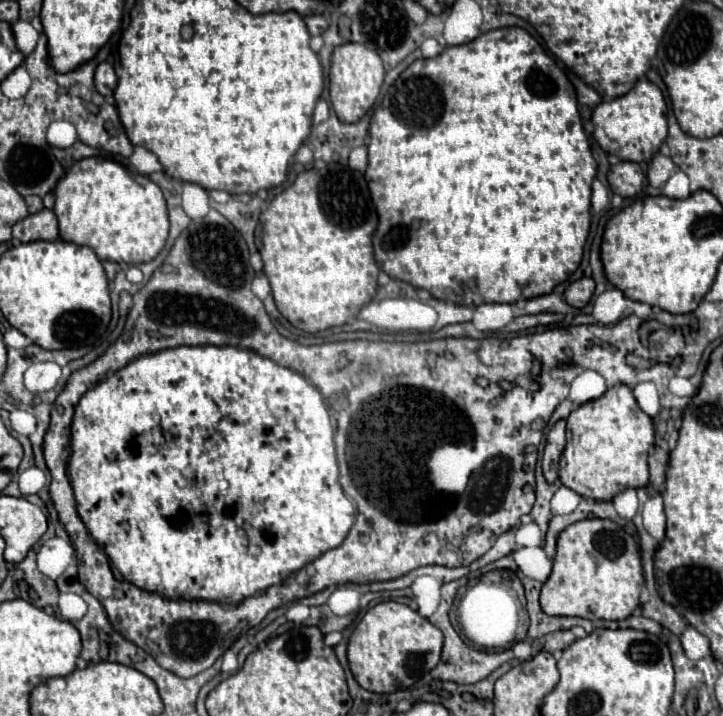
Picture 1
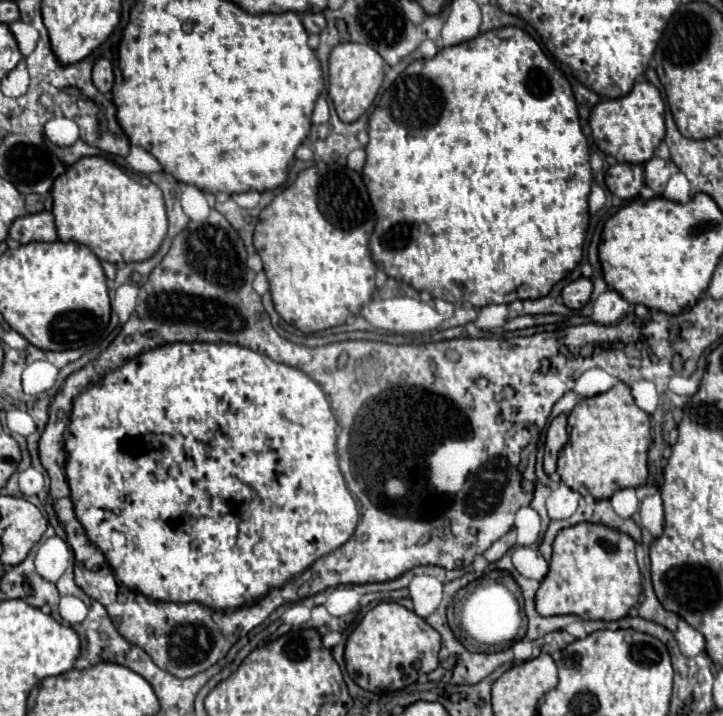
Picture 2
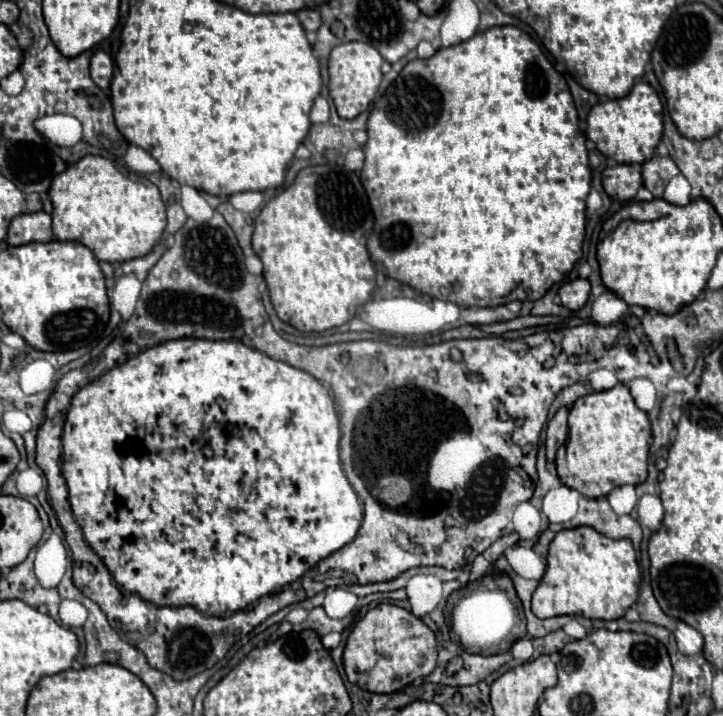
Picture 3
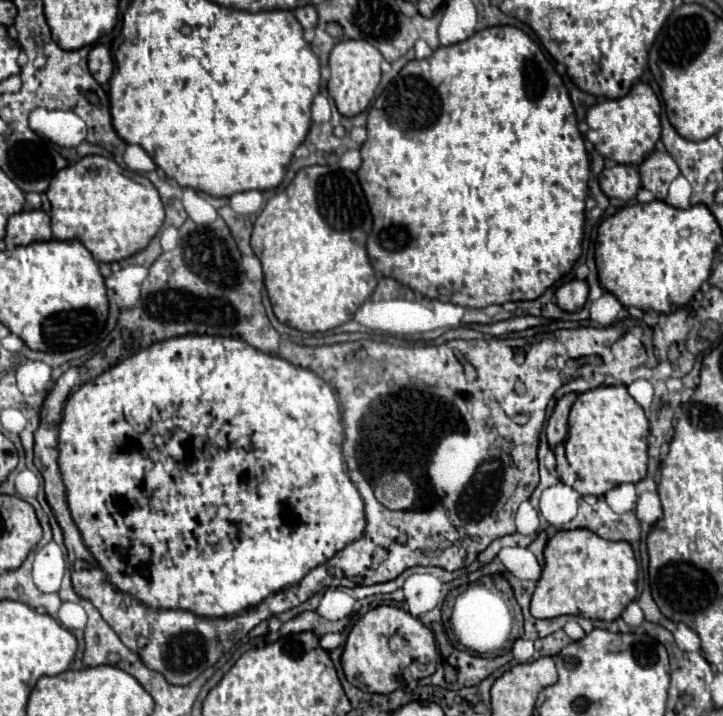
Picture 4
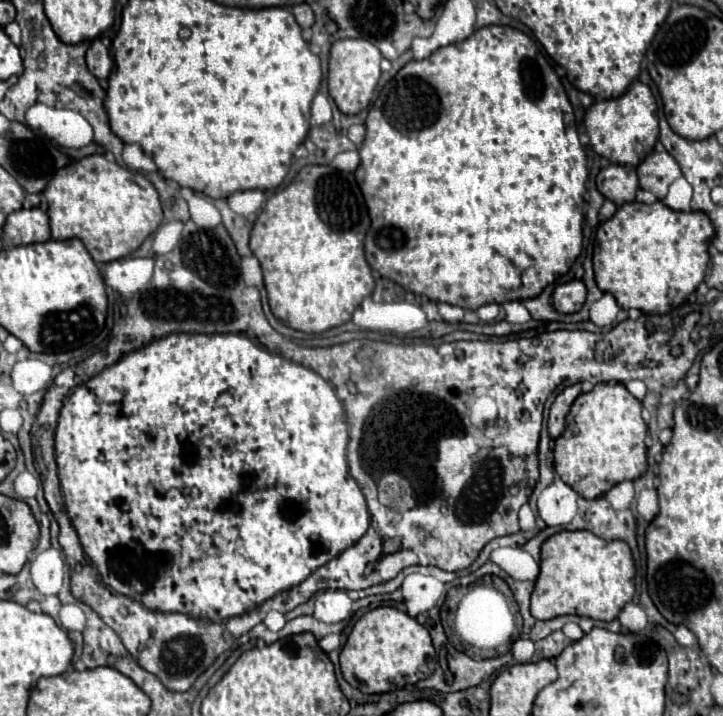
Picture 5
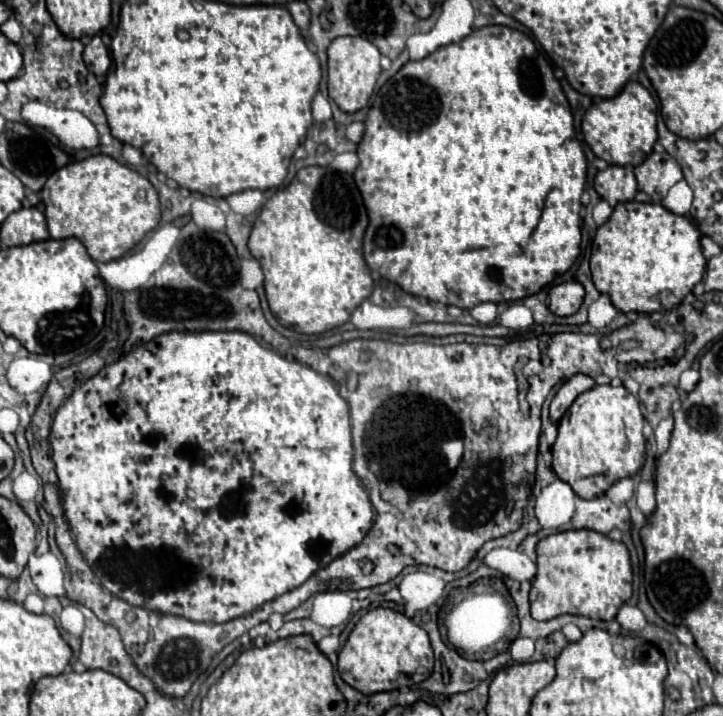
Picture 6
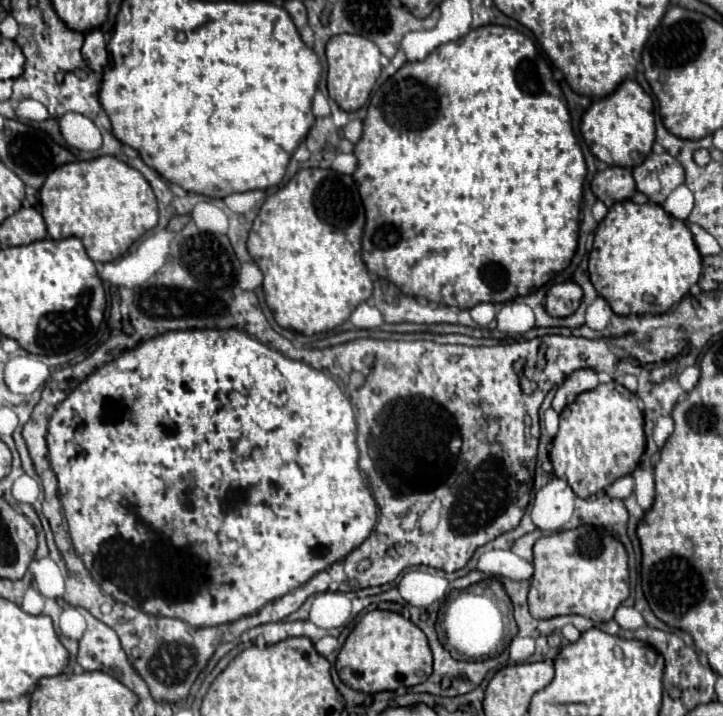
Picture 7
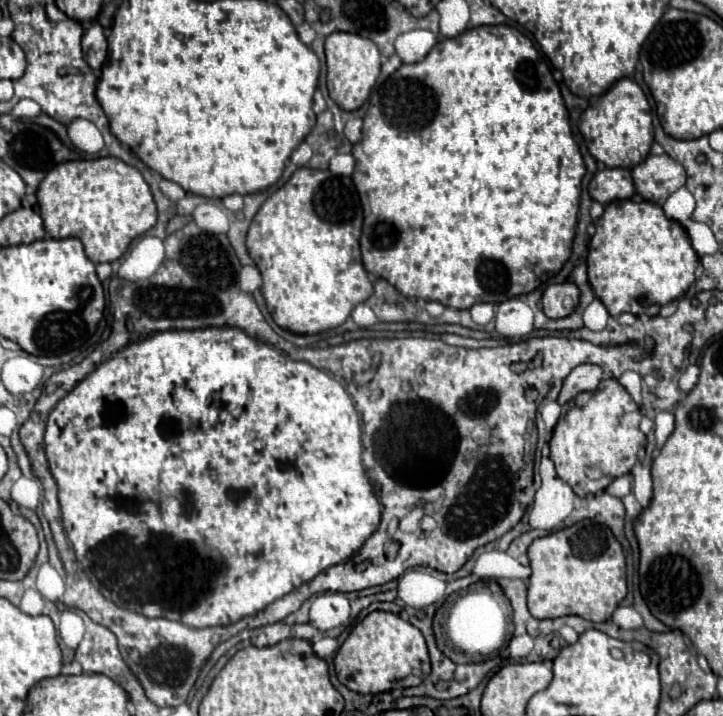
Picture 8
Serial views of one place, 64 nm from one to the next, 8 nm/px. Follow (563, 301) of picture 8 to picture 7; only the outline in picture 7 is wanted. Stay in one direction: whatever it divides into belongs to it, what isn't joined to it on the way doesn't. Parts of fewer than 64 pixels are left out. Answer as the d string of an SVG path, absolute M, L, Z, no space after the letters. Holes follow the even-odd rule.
M576 282L554 284L546 292L546 304L544 304L544 308L554 318L570 316L580 306L580 298L582 298L582 288Z

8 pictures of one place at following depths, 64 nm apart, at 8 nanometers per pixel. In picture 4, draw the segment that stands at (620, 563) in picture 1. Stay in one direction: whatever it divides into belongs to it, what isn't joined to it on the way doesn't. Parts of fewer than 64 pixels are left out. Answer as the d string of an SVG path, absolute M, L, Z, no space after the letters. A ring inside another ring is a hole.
M560 530L544 548L542 576L532 594L534 618L576 614L592 620L616 620L636 598L638 566L628 542L610 542L590 530Z

